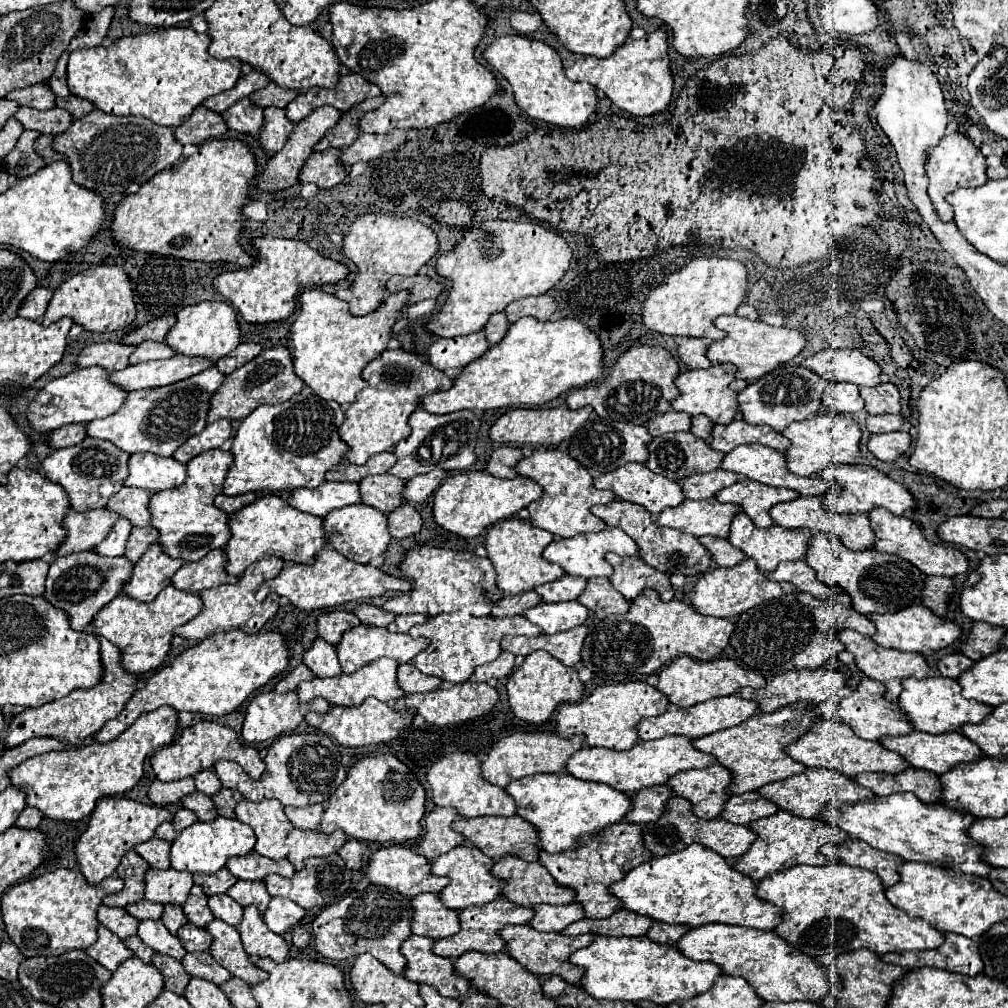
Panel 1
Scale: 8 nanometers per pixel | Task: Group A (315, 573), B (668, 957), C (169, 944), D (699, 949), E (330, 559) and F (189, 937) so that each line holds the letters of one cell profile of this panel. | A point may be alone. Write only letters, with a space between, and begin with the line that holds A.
A E
B
C
D
F

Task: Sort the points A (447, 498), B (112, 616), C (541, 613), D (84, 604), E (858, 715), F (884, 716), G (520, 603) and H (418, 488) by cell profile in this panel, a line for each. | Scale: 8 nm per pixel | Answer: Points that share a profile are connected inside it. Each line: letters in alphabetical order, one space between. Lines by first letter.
A
B
C
D
E F
G
H

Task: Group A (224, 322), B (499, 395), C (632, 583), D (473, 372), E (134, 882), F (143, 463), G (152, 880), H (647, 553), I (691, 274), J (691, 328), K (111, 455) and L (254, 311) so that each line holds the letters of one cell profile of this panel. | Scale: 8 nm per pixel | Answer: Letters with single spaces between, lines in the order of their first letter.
A
B D
C
E
F
G
H
I J
K
L

